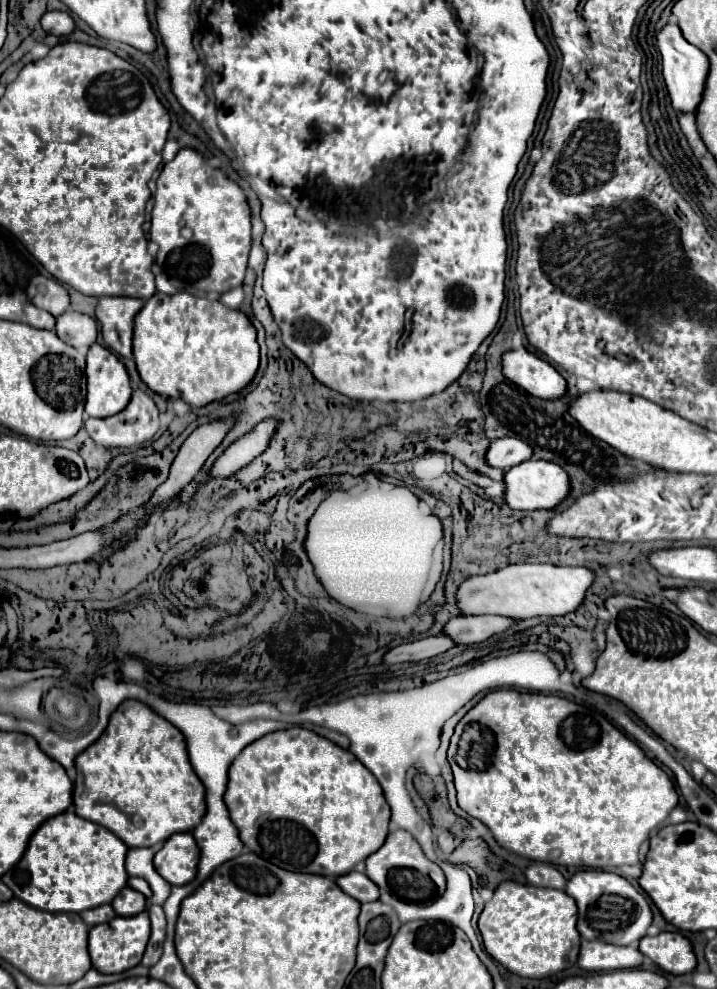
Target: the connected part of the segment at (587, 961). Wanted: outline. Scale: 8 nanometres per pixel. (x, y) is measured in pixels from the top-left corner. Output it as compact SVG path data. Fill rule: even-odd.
M583 940L579 952L579 968L589 972L601 970L621 970L621 968L637 968L641 966L643 954L637 946L613 946L595 940Z

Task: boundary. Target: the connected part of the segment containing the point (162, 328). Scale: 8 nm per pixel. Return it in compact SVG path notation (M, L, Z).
M157 292L135 316L133 356L143 382L153 392L169 398L181 396L189 406L205 406L227 394L239 392L253 380L259 366L259 344L255 326L241 310L225 308L219 300L197 298L187 292L177 292L173 296Z

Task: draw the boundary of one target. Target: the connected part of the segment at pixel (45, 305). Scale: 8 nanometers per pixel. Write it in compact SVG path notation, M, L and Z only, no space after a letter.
M43 275L33 276L25 288L29 300L53 316L59 316L69 306L69 294L61 283Z

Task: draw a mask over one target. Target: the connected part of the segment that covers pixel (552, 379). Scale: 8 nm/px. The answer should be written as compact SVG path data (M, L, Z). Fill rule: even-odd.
M515 348L503 354L503 376L537 398L561 398L565 394L563 376L543 358L527 348Z

